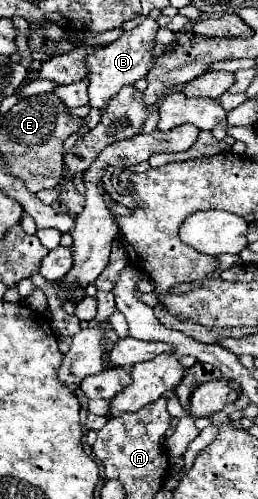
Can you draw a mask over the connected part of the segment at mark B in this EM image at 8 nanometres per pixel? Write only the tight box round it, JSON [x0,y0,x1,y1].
[86,16,158,110]

